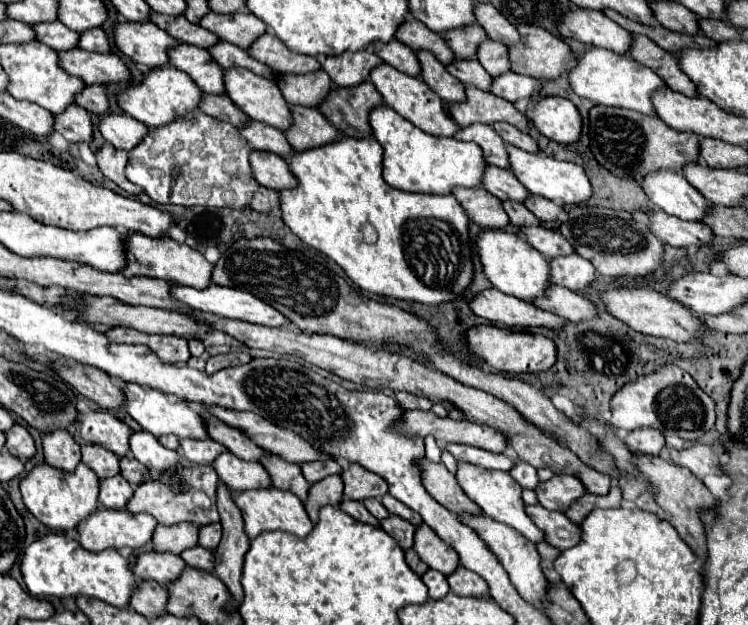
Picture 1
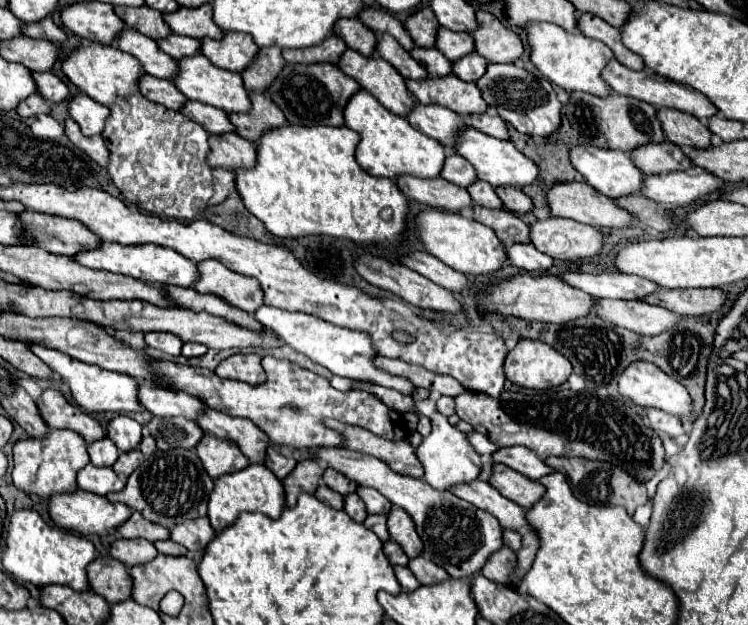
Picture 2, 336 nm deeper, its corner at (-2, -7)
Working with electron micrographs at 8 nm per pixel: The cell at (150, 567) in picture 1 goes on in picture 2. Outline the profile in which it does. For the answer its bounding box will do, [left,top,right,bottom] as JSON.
[111,539,157,567]

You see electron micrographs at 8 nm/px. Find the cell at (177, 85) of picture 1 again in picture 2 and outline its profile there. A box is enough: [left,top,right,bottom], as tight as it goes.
[61,43,145,107]

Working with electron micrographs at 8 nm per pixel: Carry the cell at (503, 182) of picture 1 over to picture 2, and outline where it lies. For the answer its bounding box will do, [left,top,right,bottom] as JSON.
[441,153,477,187]

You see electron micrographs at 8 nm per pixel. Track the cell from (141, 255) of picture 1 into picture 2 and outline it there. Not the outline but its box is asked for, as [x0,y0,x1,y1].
[193,261,261,313]

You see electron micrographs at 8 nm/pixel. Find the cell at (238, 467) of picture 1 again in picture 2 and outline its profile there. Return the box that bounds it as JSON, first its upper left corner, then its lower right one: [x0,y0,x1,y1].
[197,435,249,479]

